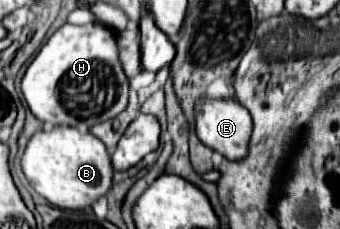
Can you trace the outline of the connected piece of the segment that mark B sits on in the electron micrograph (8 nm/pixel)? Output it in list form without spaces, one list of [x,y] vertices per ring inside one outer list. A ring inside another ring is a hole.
[[[53,126],[51,130],[39,130],[35,132],[29,142],[27,148],[21,156],[21,168],[25,178],[29,180],[31,188],[43,196],[49,204],[57,206],[57,208],[67,208],[67,210],[83,210],[87,206],[91,206],[99,196],[105,196],[111,188],[111,160],[107,156],[105,144],[101,144],[101,140],[97,140],[91,132],[83,134],[73,126]]]

